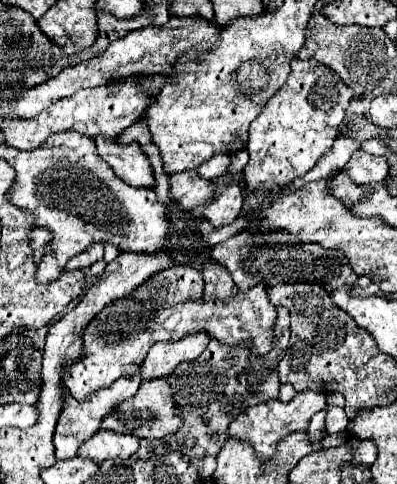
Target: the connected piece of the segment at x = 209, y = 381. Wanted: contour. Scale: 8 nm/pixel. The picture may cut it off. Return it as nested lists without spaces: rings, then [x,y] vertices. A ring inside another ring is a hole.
[[[278,307],[276,319],[278,335],[272,353],[264,357],[252,357],[244,345],[226,347],[218,341],[210,341],[206,351],[190,363],[178,365],[176,371],[166,377],[172,381],[172,389],[176,391],[176,405],[180,405],[180,413],[184,417],[182,429],[176,435],[168,435],[160,441],[144,443],[136,453],[140,459],[150,459],[152,455],[164,455],[170,451],[182,453],[190,461],[202,461],[206,455],[218,455],[222,445],[226,443],[226,431],[234,417],[238,417],[250,405],[260,405],[272,399],[278,399],[278,363],[285,354],[290,339],[290,313],[284,307]],[[160,447],[160,449],[158,449]]]

